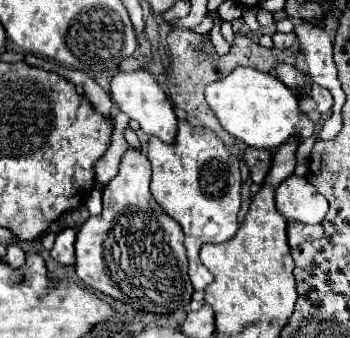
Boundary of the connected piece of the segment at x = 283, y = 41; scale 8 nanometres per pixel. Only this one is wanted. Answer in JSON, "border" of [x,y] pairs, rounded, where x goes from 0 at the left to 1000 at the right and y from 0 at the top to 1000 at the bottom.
{"border":[[[783,98],[777,104],[777,121],[783,121],[783,139],[789,145],[823,145],[823,139],[840,133],[846,98]]]}

